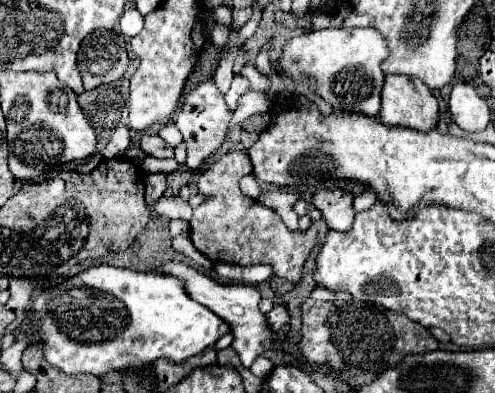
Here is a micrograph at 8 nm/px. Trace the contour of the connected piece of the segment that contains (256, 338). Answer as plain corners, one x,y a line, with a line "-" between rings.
168,261
158,271
180,277
186,283
186,291
190,293
190,297
194,301
204,303
206,307
214,309
230,325
232,335
234,335
232,347
236,349
236,353
246,369
254,363
254,359
258,355
262,355
264,351
268,351
276,345
276,331
270,331
266,315
262,315
262,311
260,311
262,295
256,287
252,287
252,285
222,285
222,283
214,281
212,277
206,277
206,275
198,273
196,269
184,265
184,263
176,263
176,261

